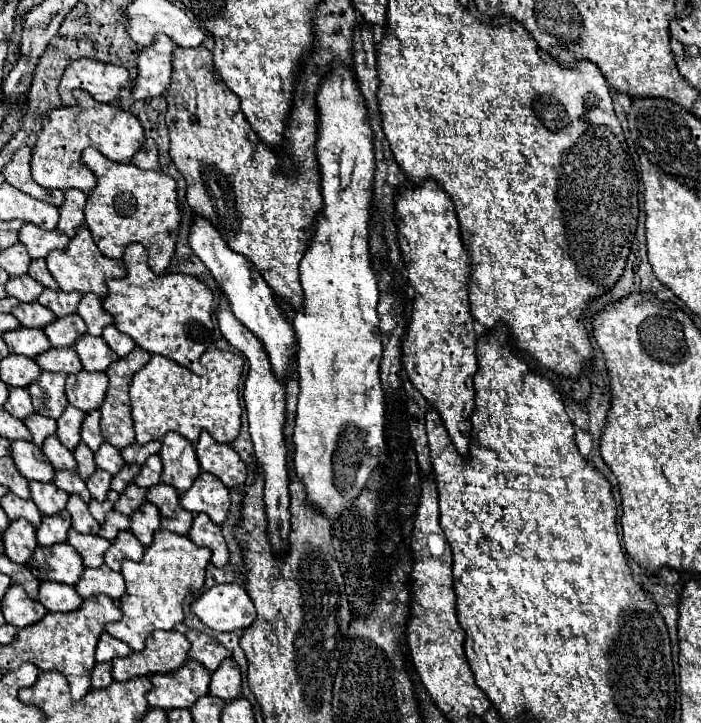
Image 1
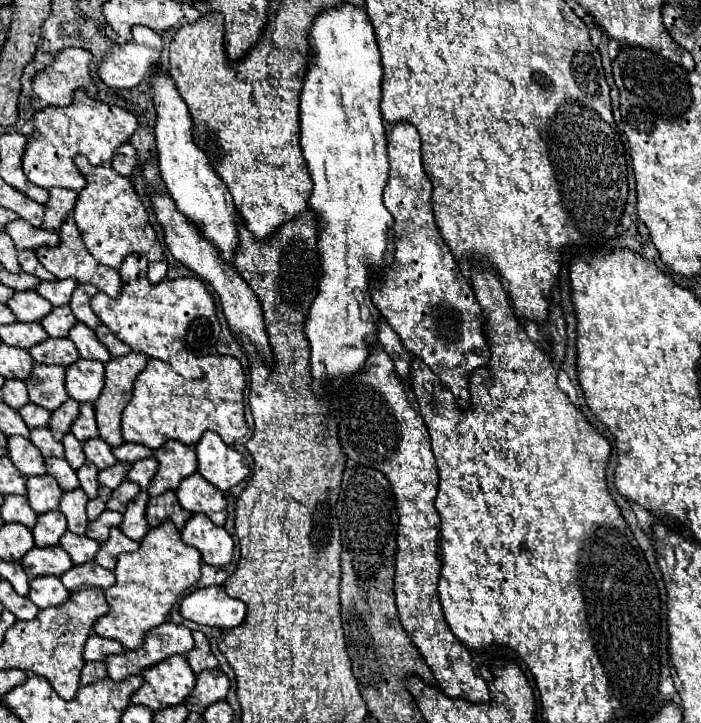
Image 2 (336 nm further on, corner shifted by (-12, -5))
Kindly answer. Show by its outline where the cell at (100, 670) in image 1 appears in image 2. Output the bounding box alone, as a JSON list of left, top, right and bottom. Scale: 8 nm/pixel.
[80,662,108,686]

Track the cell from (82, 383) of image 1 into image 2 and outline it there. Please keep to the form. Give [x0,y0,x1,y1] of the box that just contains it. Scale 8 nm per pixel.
[66,360,104,402]

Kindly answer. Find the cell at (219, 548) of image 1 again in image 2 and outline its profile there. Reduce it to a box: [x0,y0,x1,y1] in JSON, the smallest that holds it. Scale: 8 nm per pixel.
[180,514,234,566]

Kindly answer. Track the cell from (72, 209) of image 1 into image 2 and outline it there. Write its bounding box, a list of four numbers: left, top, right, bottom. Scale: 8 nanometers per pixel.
[44,188,78,232]

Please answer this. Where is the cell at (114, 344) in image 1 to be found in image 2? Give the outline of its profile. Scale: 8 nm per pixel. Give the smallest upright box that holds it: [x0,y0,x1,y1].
[94,324,132,356]

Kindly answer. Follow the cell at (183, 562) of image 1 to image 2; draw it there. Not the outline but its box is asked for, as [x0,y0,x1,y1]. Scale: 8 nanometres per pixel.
[94,520,200,648]

